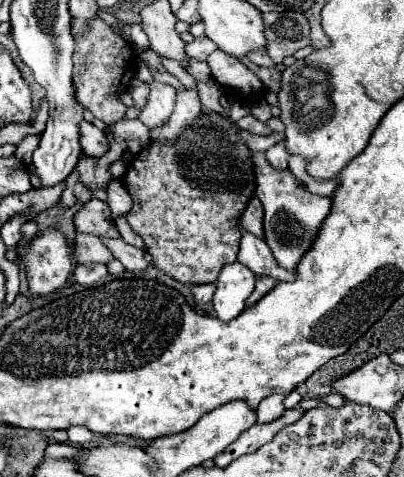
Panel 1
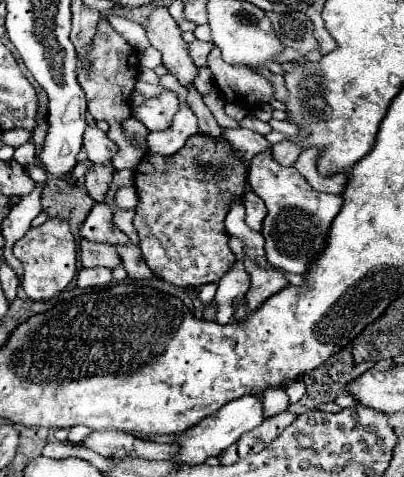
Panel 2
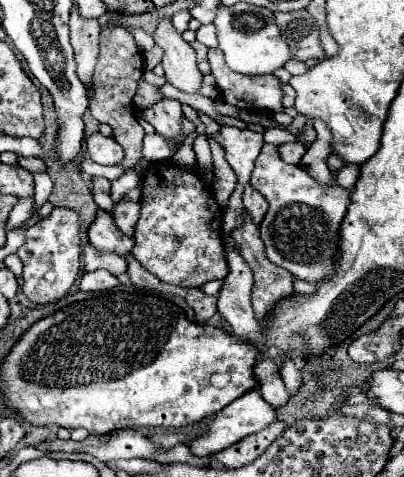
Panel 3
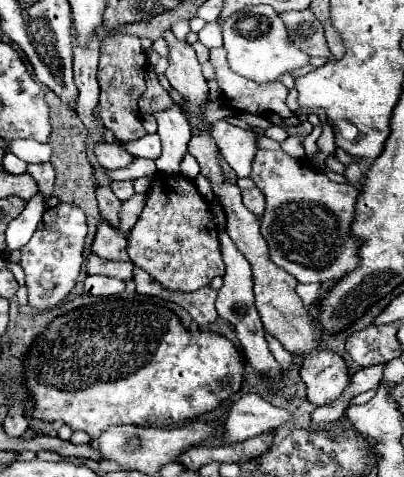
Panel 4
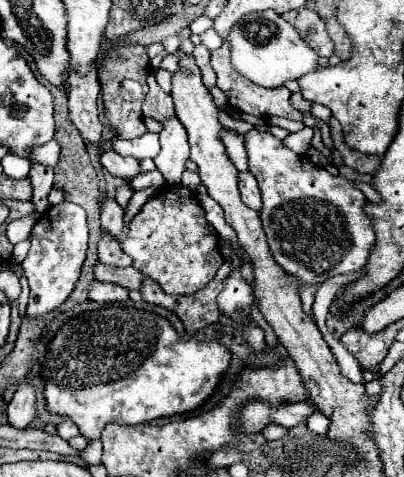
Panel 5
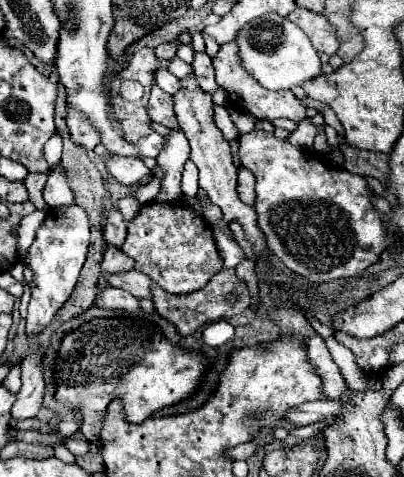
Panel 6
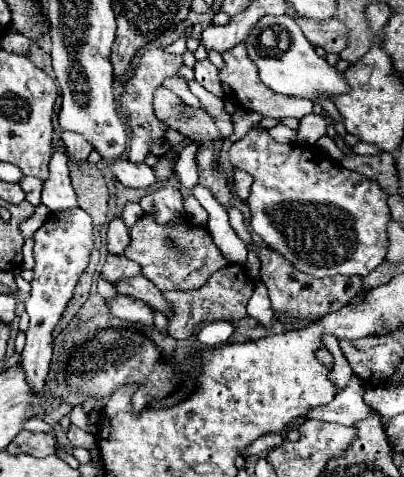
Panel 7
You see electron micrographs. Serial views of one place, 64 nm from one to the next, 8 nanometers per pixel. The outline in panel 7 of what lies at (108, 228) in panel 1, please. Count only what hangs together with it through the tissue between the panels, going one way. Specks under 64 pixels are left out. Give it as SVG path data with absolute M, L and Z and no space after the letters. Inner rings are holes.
M108 254L106 264L102 266L100 276L106 278L108 282L116 282L116 280L124 280L124 278L132 278L140 274L140 266L132 260L128 260L126 256L116 256L116 254Z

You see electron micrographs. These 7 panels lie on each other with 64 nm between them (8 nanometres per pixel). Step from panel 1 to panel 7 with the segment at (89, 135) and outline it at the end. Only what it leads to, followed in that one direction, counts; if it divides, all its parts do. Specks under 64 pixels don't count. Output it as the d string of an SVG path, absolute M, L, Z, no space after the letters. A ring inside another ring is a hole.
M116 160L112 164L112 174L128 188L150 188L156 182L154 170L144 162L134 164L130 160Z

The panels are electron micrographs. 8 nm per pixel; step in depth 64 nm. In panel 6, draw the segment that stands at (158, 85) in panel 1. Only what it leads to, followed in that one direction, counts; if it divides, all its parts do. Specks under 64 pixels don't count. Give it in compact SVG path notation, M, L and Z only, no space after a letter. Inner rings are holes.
M170 130L170 134L164 138L164 148L160 150L156 162L164 170L162 178L162 192L154 202L176 202L182 196L180 190L180 178L184 164L190 156L190 144L180 130Z

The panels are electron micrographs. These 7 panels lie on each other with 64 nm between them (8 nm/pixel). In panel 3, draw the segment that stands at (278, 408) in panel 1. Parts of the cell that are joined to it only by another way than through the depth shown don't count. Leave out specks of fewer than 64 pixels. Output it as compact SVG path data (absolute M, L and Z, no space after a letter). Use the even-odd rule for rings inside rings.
M264 360L256 366L256 376L260 382L260 394L272 408L282 408L288 404L290 394L284 388L284 382L280 378L280 372L272 364L272 360Z

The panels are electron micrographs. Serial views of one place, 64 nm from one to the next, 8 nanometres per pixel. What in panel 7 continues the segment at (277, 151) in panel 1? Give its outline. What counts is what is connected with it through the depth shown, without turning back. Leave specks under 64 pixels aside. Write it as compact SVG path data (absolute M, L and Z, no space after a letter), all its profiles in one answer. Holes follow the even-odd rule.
M308 114L300 120L300 126L296 130L298 134L298 142L302 144L308 144L308 146L314 146L314 142L326 134L326 118L322 114Z

